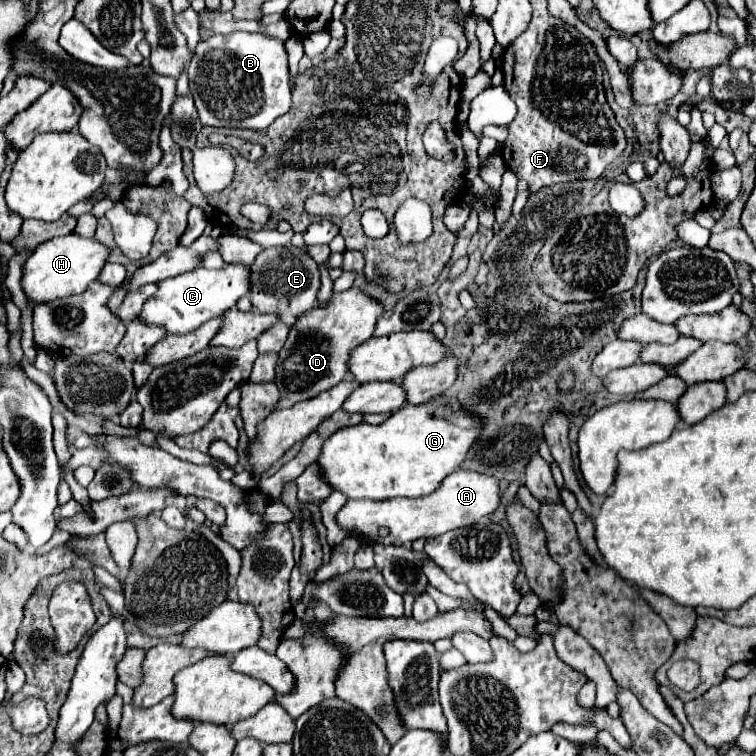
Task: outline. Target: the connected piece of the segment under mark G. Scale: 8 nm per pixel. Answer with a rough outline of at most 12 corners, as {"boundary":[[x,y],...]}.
{"boundary":[[457,398],[341,428],[319,466],[349,498],[433,494],[483,418]]}

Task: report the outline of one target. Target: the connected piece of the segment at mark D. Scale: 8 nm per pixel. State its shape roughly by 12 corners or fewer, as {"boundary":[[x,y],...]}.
{"boundary":[[359,288],[297,316],[277,408],[345,380],[383,304]]}

